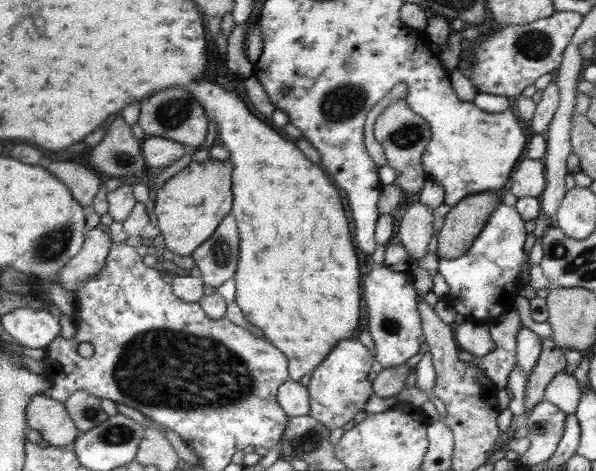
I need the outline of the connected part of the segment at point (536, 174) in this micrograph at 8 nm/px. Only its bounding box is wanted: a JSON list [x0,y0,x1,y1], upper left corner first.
[509,156,546,198]

